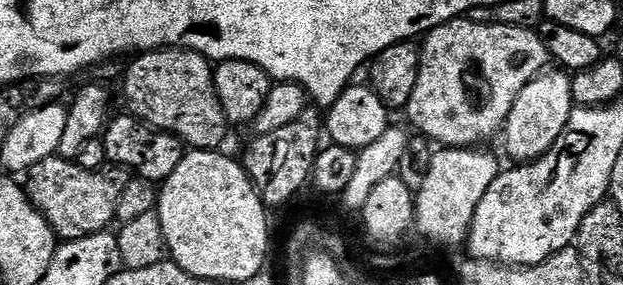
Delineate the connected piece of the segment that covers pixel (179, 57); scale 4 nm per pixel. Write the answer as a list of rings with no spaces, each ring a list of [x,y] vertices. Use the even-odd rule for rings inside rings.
[[[153,49],[150,53],[142,53],[128,62],[123,86],[125,85],[125,101],[129,104],[128,112],[132,116],[152,127],[162,129],[164,133],[175,135],[190,150],[222,148],[225,136],[231,132],[229,121],[225,118],[223,107],[219,103],[219,95],[213,82],[214,66],[209,58],[199,55],[190,49]]]

